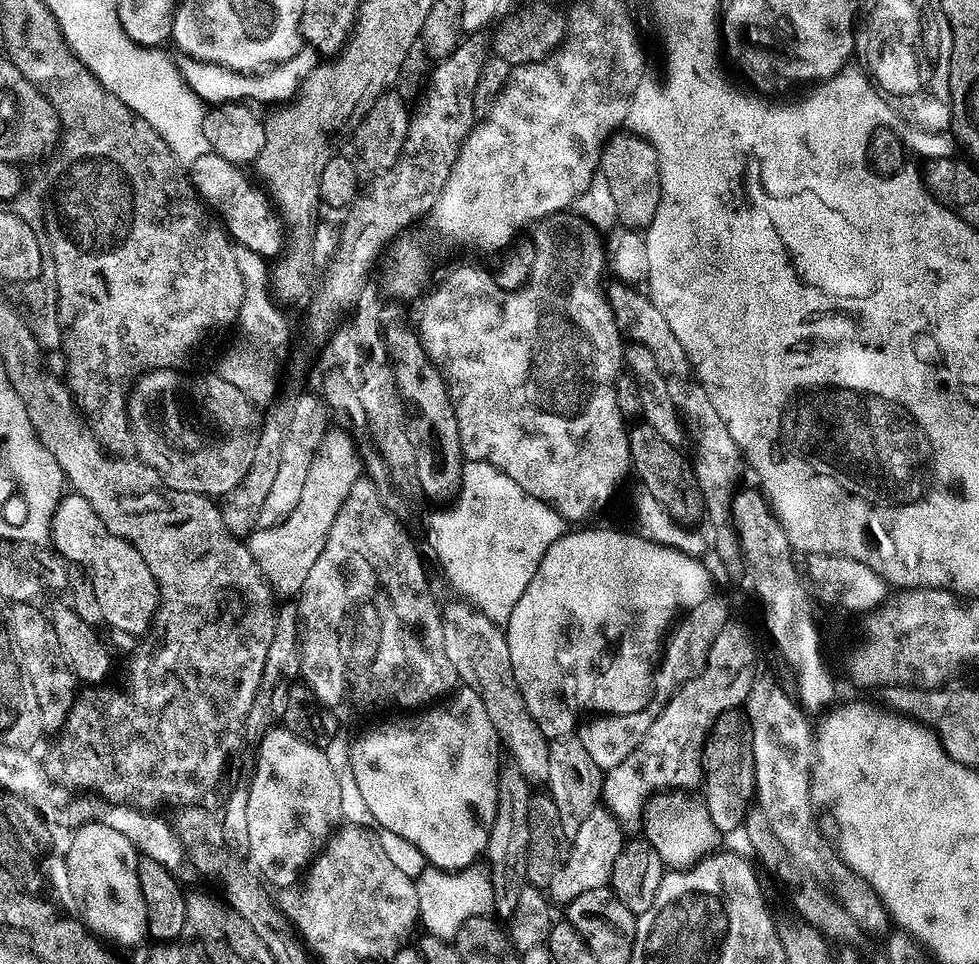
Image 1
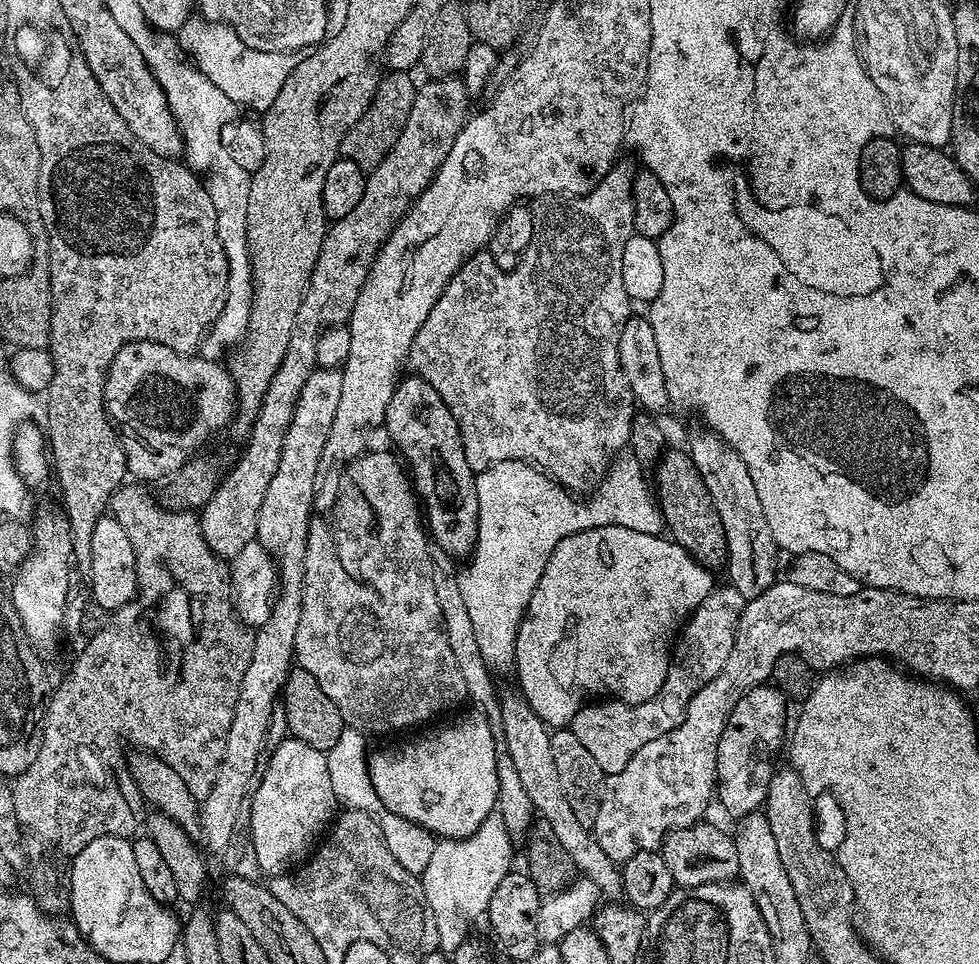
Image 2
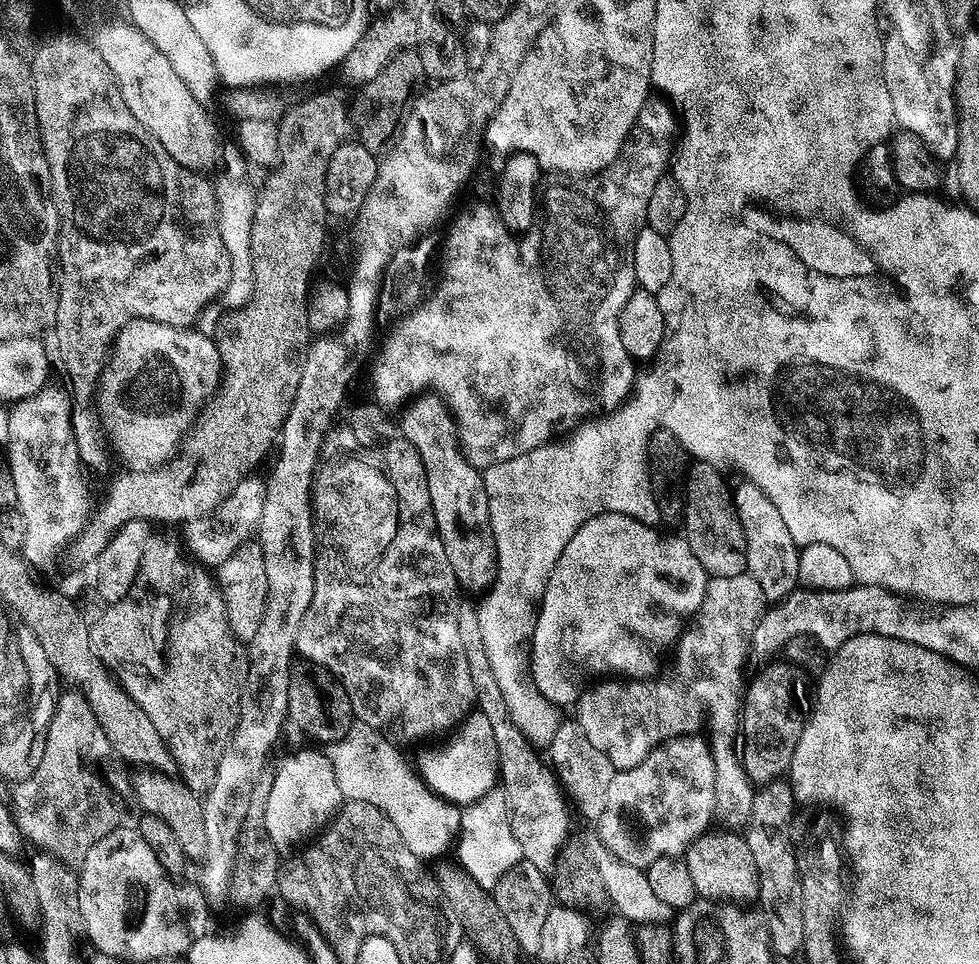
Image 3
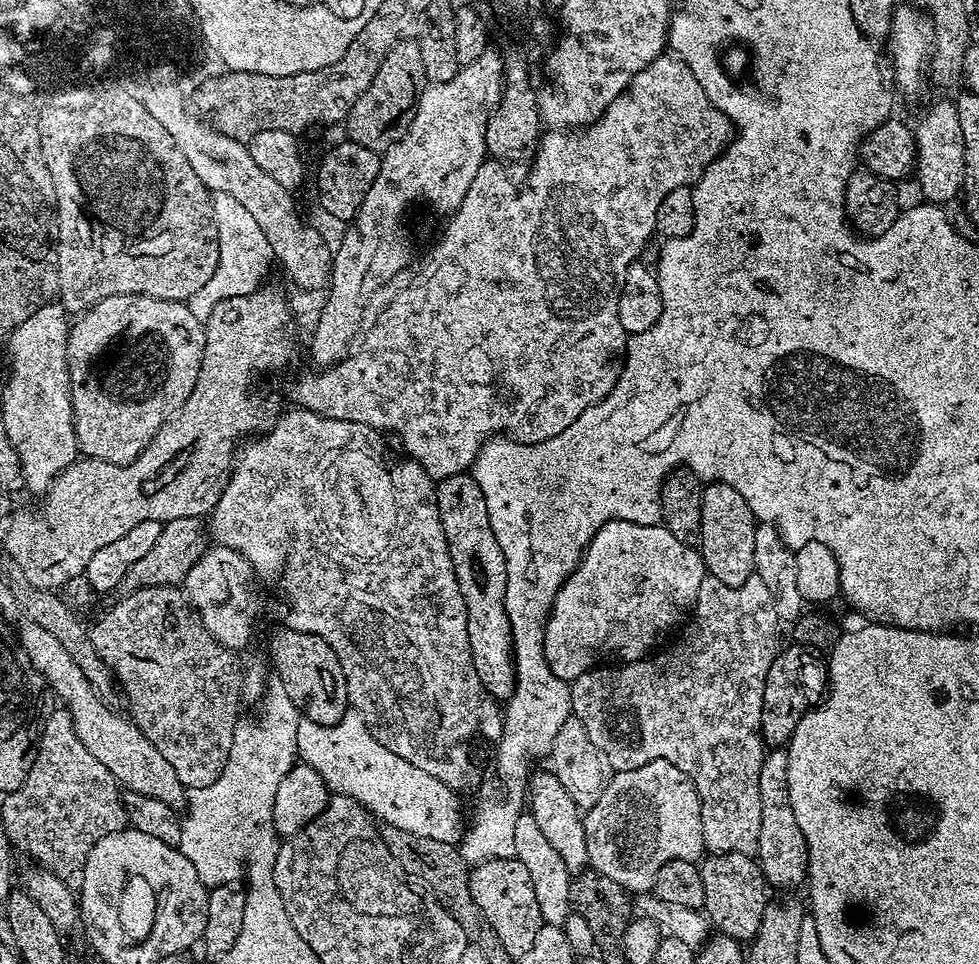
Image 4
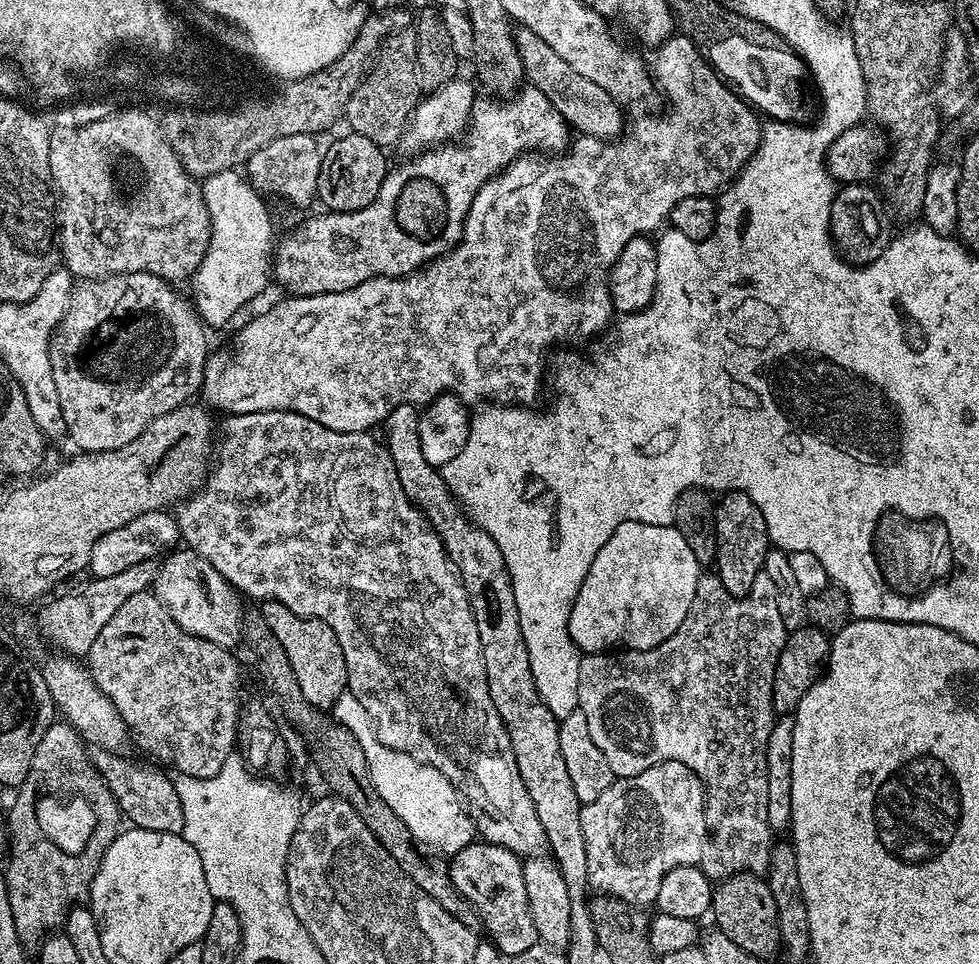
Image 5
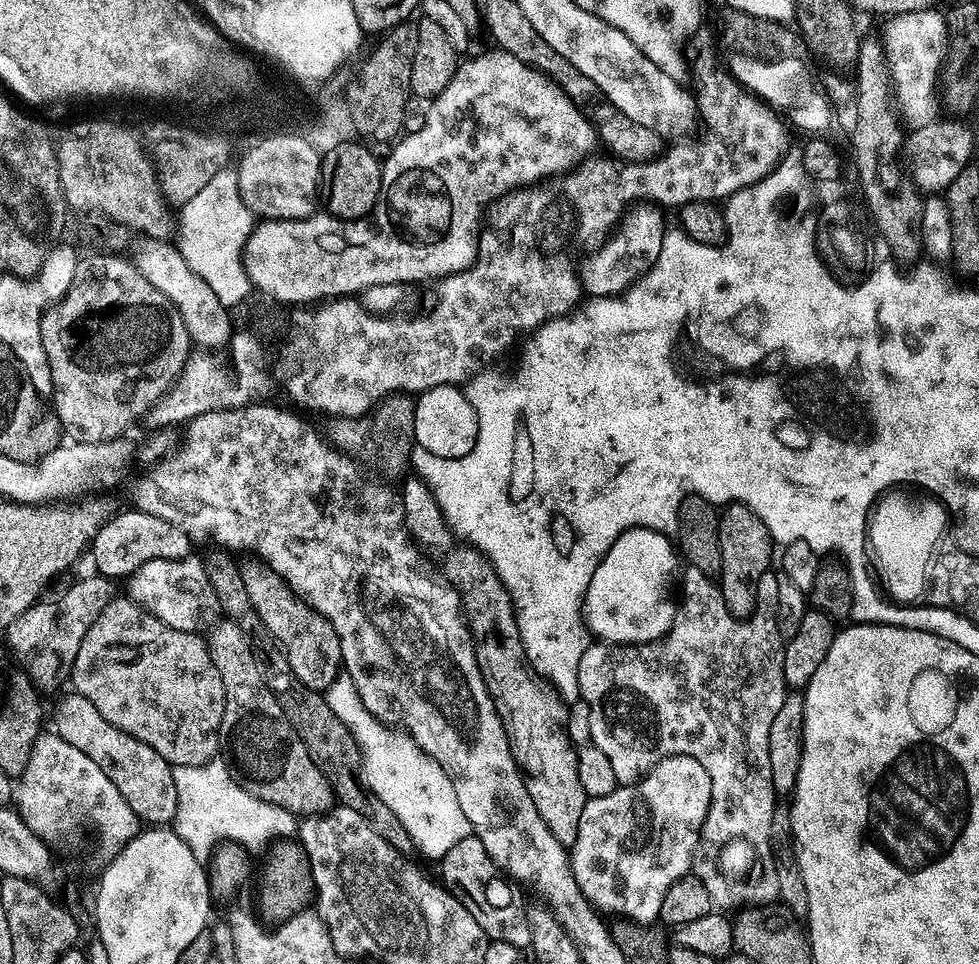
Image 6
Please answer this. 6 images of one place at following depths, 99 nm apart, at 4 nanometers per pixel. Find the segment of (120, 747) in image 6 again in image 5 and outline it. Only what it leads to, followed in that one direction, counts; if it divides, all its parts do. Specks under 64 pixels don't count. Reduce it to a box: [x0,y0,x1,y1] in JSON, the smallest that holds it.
[90,750,183,834]

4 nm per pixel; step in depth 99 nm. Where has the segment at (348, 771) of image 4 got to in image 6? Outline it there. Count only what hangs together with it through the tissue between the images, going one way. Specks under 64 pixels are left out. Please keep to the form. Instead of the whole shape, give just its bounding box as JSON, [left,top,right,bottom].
[326,675,473,862]

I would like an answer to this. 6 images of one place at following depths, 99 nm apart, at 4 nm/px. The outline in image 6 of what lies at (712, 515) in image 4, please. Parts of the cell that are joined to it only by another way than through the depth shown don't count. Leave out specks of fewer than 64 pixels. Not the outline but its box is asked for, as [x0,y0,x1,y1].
[718,504,774,621]

